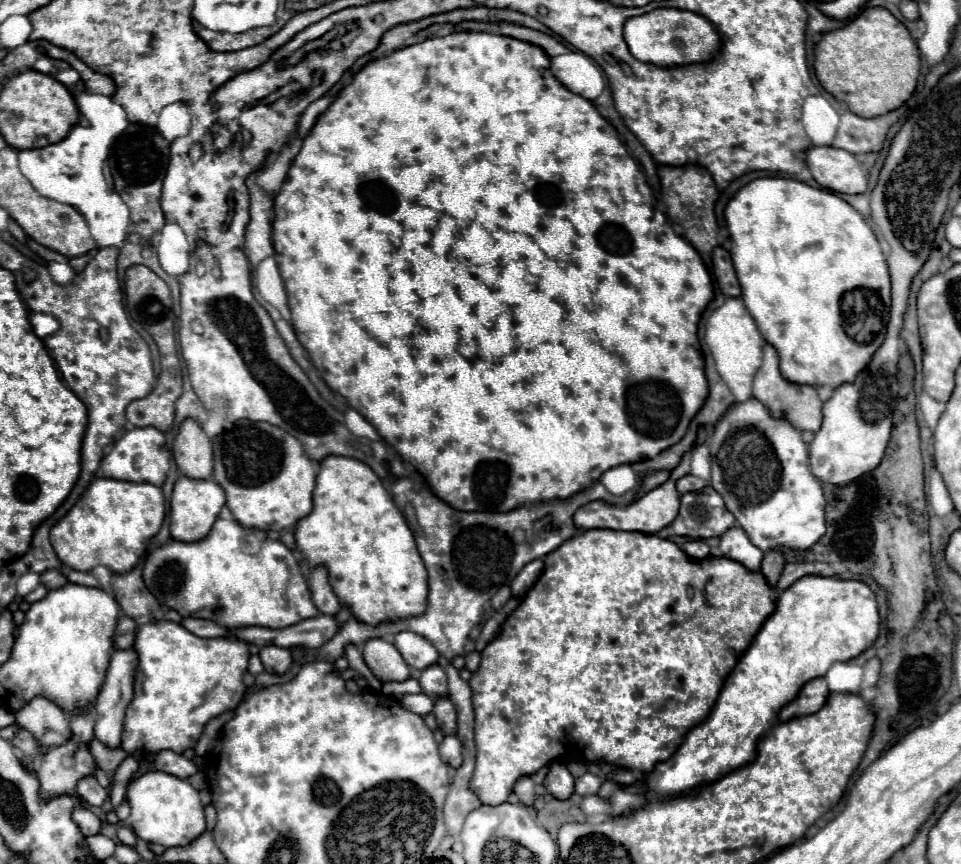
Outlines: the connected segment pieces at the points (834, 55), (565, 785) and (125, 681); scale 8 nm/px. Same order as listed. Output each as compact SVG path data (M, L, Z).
M880 6L866 8L842 28L826 32L816 44L814 56L814 72L824 90L838 102L846 104L858 116L880 116L884 112L890 112L892 108L900 108L912 96L920 74L920 52L908 28Z
M552 760L548 764L548 774L544 778L544 786L554 798L564 800L564 798L572 796L572 792L574 792L574 778L562 762Z
M124 650L124 652L114 652L110 658L110 666L106 670L104 684L100 688L100 694L94 700L94 712L96 712L96 726L94 726L94 736L108 748L120 748L122 744L122 728L124 728L124 712L126 706L132 700L134 692L134 670L136 670L136 652L134 650Z

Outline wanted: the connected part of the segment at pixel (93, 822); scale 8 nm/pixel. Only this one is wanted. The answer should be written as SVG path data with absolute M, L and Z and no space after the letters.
M78 804L78 806L80 806L80 808L72 810L72 820L78 824L78 828L82 830L82 834L84 834L84 836L98 834L98 832L100 832L100 826L102 826L100 818L98 818L92 810L88 810L86 806L82 806L82 804Z

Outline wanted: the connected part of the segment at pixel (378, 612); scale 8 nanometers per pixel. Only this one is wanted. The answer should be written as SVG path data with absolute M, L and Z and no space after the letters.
M326 456L320 462L312 502L312 512L296 524L296 546L304 552L310 566L324 564L328 568L336 596L340 596L340 602L348 606L354 616L360 616L360 620L368 624L378 624L380 620L398 620L424 612L428 572L404 516L396 508L390 492L382 486L382 480L366 462L348 456Z

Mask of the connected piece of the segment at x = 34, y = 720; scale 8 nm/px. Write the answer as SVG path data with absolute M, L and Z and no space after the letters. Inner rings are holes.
M34 696L16 712L16 722L28 728L42 746L62 746L72 738L66 712L46 696Z

